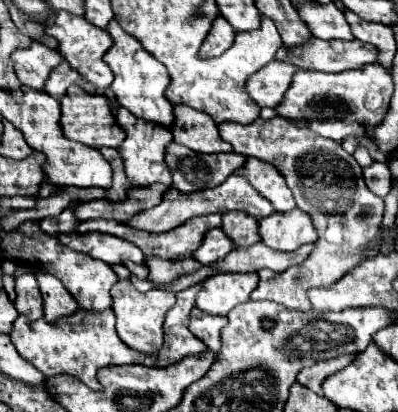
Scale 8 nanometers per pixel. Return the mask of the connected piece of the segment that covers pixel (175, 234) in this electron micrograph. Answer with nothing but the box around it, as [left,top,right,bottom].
[101,215,221,259]

